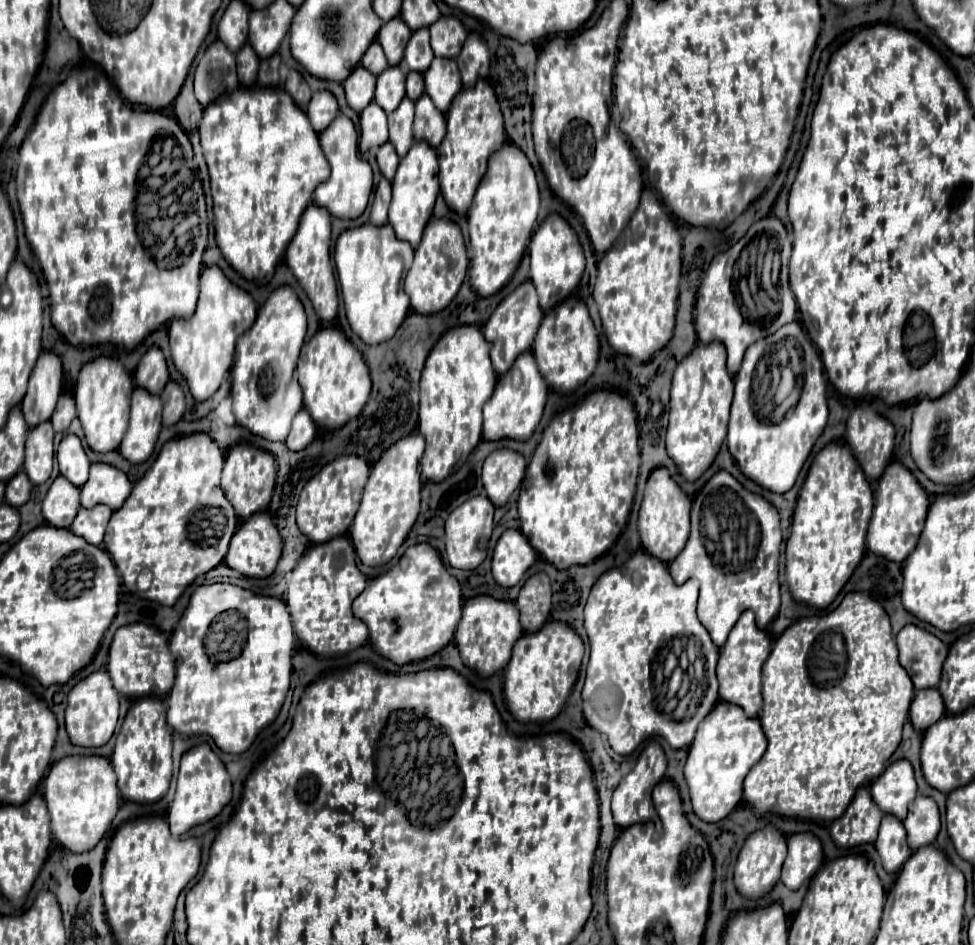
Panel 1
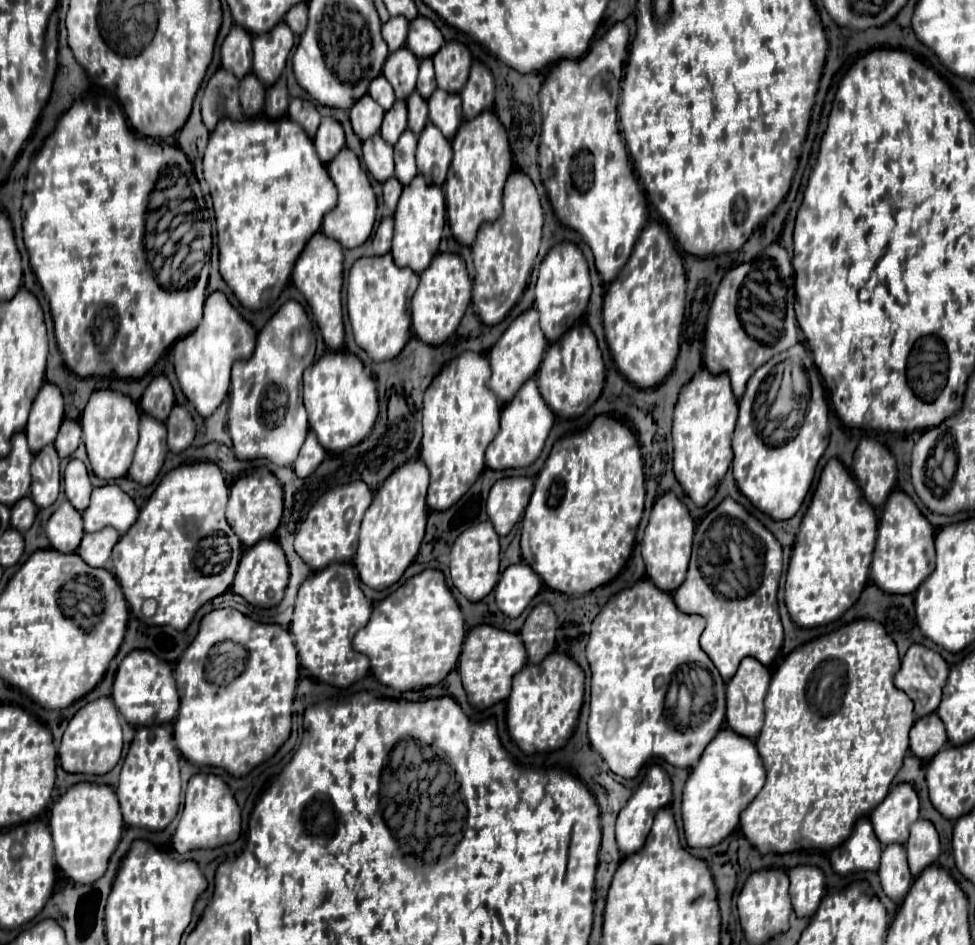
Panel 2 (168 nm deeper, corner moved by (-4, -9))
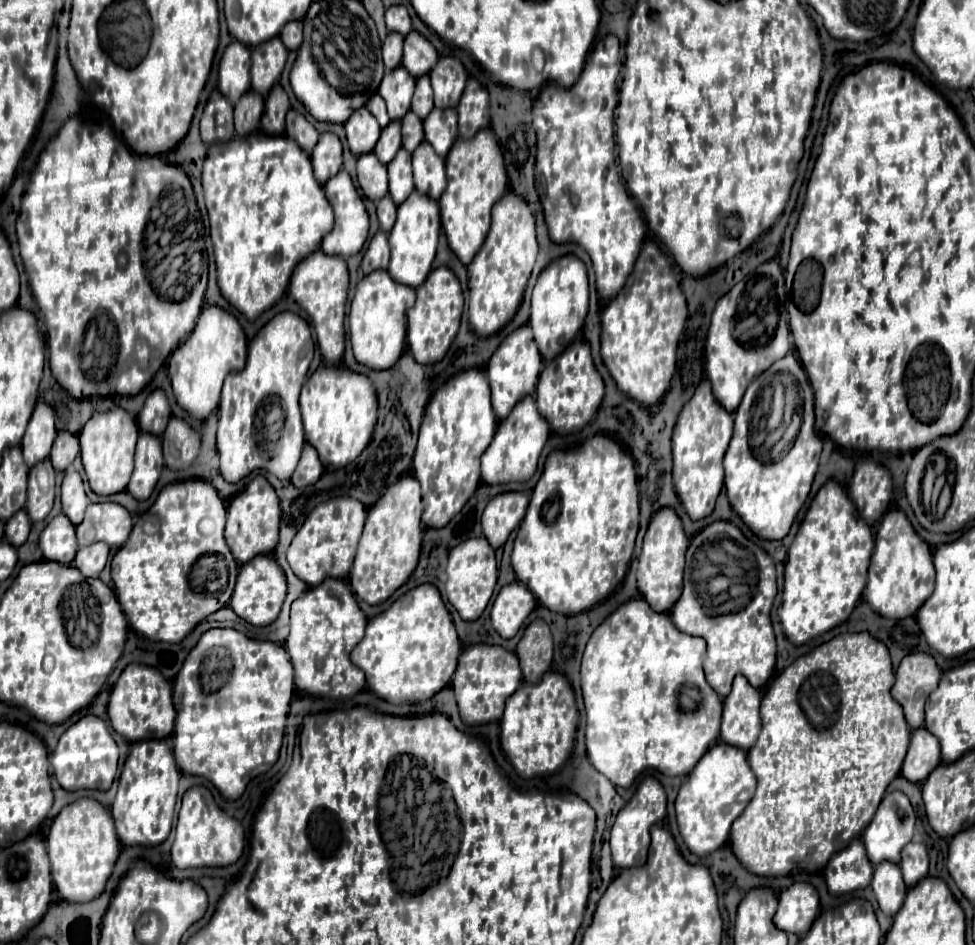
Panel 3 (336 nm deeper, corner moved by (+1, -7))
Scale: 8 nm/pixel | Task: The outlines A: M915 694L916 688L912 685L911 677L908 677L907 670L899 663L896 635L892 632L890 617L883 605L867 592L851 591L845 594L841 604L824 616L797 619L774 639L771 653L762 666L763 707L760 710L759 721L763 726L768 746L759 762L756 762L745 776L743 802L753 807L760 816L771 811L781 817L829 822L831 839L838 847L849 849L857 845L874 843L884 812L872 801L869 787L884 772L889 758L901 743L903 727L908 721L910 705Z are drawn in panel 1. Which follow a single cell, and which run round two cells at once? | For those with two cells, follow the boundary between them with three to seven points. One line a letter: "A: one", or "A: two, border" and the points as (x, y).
A: two, border (868, 788), (862, 785), (853, 794), (849, 804), (842, 813), (829, 822)

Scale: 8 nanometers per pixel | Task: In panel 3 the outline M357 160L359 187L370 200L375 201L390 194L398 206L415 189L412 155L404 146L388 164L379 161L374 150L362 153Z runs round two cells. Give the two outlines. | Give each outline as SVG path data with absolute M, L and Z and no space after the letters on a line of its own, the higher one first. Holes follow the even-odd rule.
M406 148L394 154L392 161L387 164L389 179L389 194L396 206L403 203L415 189L413 181L412 155Z
M374 150L362 153L357 160L357 180L365 197L375 201L389 194L387 164L378 160Z

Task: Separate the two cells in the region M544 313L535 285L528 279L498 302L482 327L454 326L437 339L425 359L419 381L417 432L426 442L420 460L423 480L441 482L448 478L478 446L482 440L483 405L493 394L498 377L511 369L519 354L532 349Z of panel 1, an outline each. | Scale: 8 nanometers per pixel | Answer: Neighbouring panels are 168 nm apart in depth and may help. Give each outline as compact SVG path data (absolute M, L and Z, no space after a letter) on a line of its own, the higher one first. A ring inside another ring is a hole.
M528 279L519 284L509 296L498 302L491 313L491 317L488 318L486 323L482 324L483 336L489 343L488 357L491 358L493 369L498 377L502 377L507 370L511 369L511 365L514 365L514 361L519 357L519 354L532 349L544 313L540 309L535 285L532 285L532 281Z
M465 324L447 329L425 359L419 381L417 429L426 442L420 460L423 480L441 482L448 478L482 440L482 408L498 379L488 351L482 327Z

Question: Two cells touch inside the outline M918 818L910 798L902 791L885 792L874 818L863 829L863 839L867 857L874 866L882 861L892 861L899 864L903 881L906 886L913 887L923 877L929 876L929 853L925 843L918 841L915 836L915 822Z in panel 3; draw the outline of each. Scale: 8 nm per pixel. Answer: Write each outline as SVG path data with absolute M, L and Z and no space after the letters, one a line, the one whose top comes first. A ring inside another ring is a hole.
M902 791L885 792L874 818L863 829L861 836L871 864L875 866L881 864L882 861L892 861L894 864L899 864L905 845L916 839L915 822L917 818L918 814L913 809L910 798Z
M913 839L902 850L899 867L906 886L913 887L923 877L929 876L929 853L925 843Z

